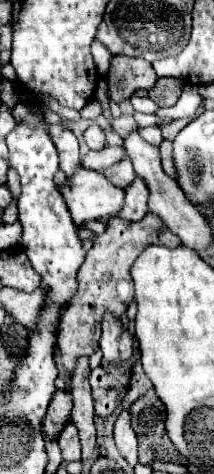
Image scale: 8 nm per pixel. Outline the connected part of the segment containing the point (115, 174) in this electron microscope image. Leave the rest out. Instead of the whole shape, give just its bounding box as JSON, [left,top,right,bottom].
[102,156,134,188]

